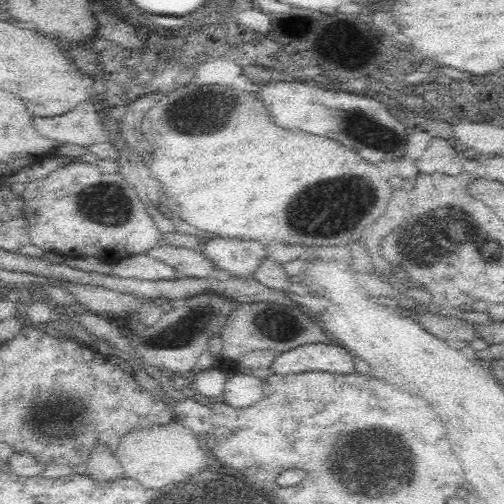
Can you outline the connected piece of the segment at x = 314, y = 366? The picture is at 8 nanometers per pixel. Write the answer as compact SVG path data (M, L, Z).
M305 344L278 353L269 369L280 376L302 372L354 372L354 356L337 344Z

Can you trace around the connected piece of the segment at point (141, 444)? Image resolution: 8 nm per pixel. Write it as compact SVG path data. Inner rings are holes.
M180 421L162 427L132 430L121 438L118 462L126 478L138 480L148 490L164 488L172 482L182 482L206 466L206 454L196 435Z

